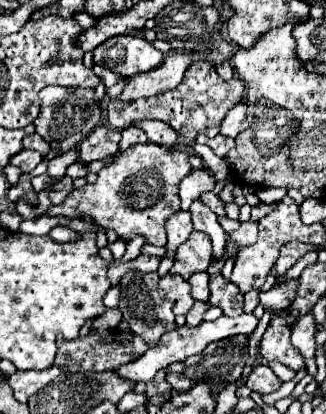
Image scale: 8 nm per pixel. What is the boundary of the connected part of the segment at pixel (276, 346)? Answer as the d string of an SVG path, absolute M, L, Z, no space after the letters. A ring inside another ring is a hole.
M284 316L272 318L260 342L260 356L268 362L280 362L292 368L294 372L304 368L302 356L294 352L294 346L290 344L290 326L286 326Z

